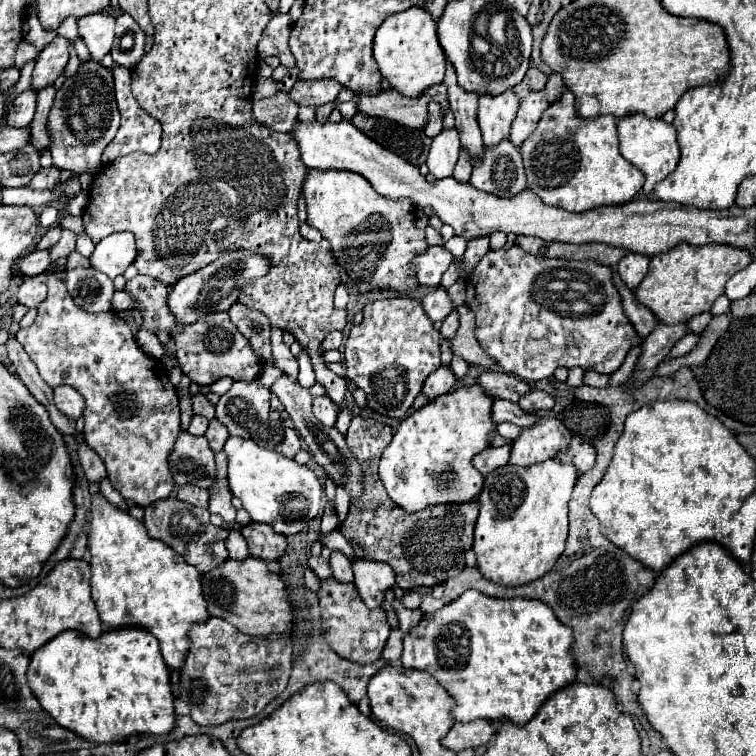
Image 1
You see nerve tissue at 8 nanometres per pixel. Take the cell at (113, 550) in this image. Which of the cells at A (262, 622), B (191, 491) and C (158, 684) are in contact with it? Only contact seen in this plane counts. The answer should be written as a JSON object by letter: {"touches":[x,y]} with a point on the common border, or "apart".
{"A":{"touches":[203,595]},"B":"apart","C":{"touches":[150,633]}}

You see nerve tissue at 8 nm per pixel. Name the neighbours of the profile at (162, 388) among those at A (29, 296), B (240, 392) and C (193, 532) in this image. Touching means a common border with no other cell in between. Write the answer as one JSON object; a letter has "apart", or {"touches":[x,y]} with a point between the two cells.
{"A":{"touches":[46,294]},"B":"apart","C":{"touches":[157,500]}}

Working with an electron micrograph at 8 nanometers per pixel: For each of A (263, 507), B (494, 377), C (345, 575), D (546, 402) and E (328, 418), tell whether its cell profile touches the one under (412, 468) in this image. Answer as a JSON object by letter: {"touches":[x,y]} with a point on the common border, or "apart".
{"A":"apart","B":{"touches":[483,391]},"C":"apart","D":"apart","E":"apart"}

